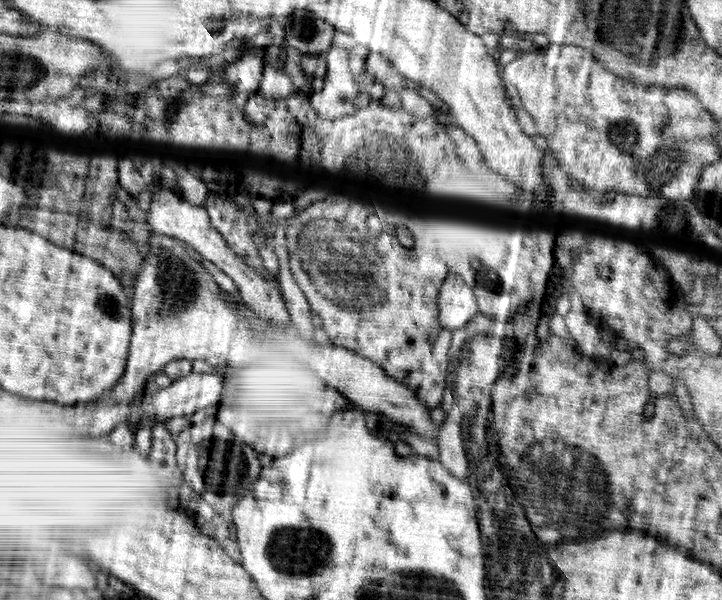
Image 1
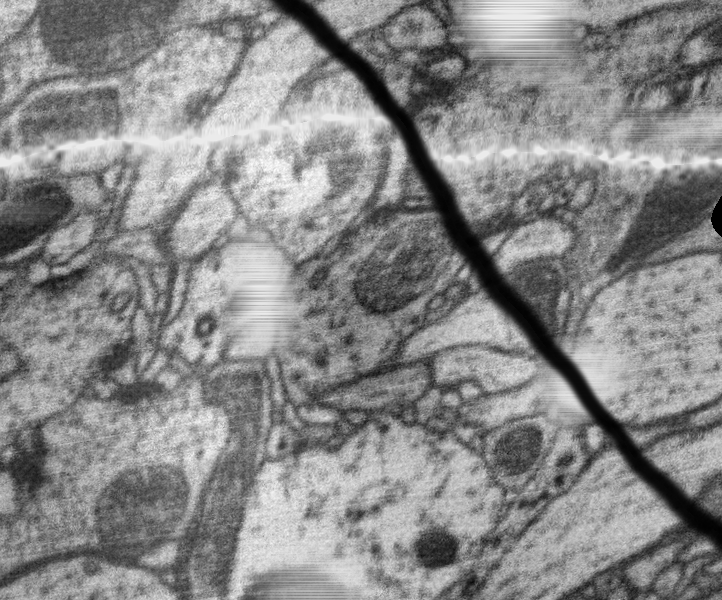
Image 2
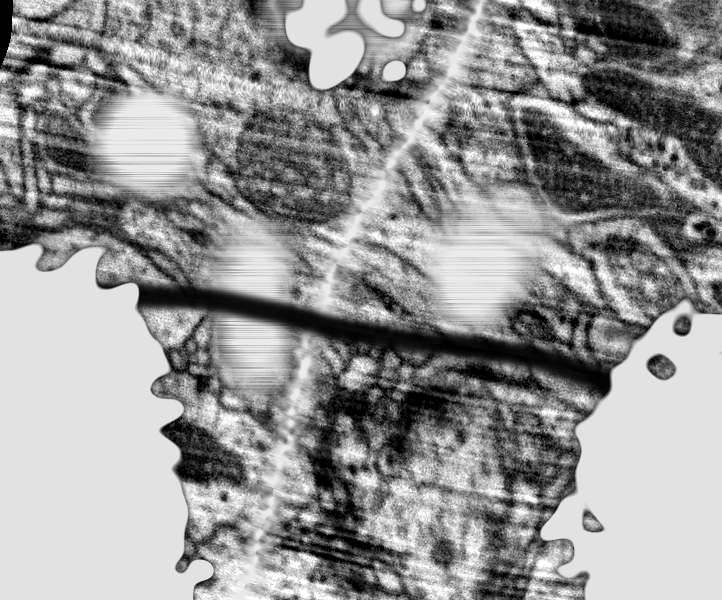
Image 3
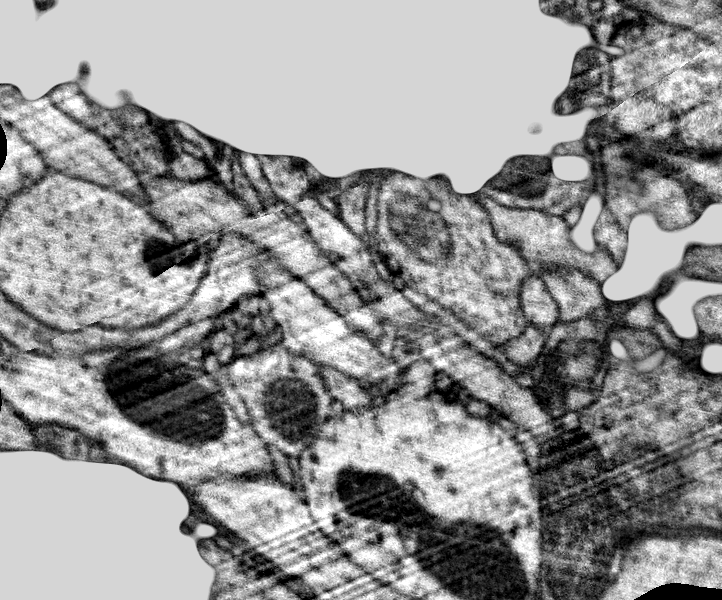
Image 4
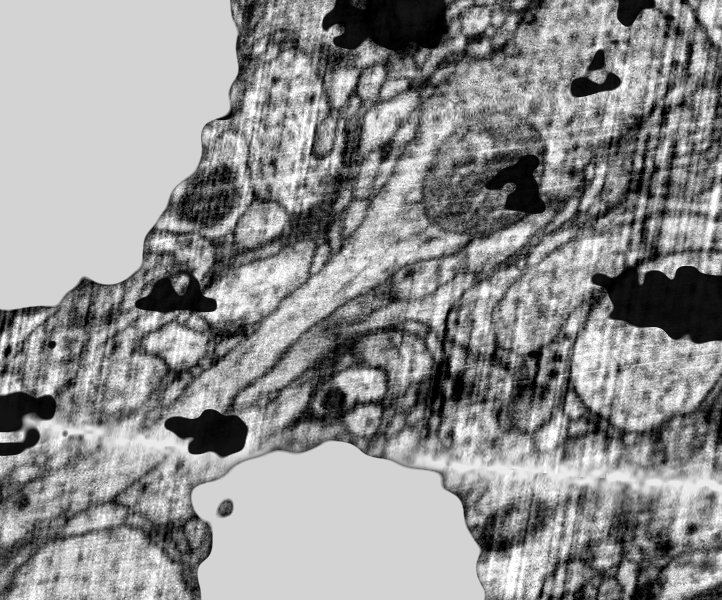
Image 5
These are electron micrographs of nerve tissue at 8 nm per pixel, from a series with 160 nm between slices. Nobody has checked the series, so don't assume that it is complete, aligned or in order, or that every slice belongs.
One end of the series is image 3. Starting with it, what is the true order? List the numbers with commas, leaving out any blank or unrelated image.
3, 5, 2, 1, 4

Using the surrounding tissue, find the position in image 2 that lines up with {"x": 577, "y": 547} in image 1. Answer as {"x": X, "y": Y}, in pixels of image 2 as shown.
{"x": 130, "y": 569}

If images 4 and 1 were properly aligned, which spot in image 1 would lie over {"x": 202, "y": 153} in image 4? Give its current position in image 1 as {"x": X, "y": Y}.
{"x": 144, "y": 194}

